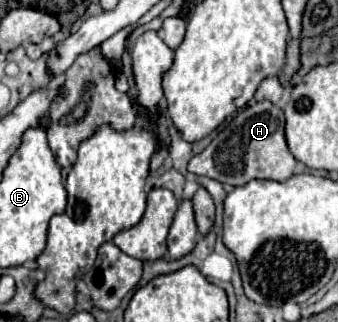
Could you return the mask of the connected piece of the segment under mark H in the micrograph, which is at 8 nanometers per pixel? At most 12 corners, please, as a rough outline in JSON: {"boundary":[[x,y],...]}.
{"boundary":[[270,101],[226,119],[188,171],[240,187],[296,159]]}

